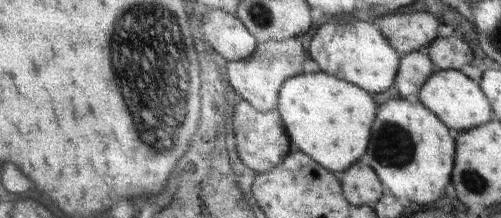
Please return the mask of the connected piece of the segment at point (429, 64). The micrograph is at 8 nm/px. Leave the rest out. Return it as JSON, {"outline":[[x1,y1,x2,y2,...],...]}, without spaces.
{"outline":[[414,51,404,55,400,60,400,68,394,84,399,96,404,98,416,96,435,71,436,66,426,51]]}

